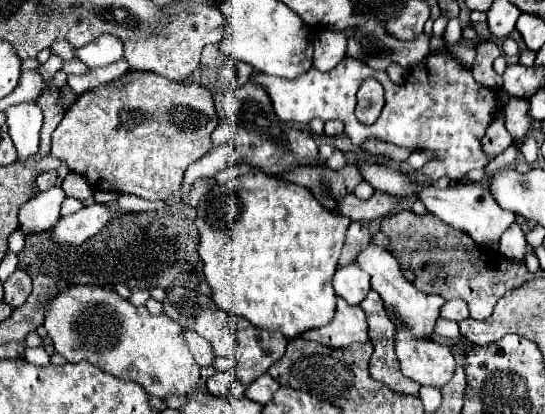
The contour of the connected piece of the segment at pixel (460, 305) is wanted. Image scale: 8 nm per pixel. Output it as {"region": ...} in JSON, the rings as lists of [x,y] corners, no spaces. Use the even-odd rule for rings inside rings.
{"region":[[[451,300],[451,302],[445,302],[439,310],[439,316],[443,320],[453,320],[453,322],[461,322],[469,316],[467,312],[467,304],[463,300]]]}

